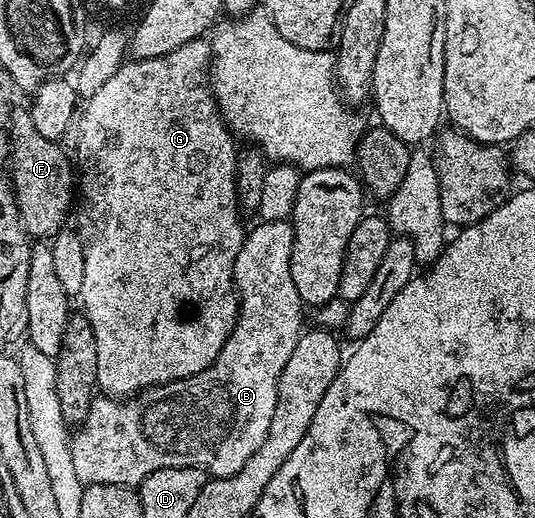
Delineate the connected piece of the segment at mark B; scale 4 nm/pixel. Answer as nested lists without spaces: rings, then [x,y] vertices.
[[[262,222],[256,223],[257,227],[250,229],[243,240],[243,248],[239,248],[239,256],[235,256],[235,268],[233,269],[233,285],[239,291],[239,305],[237,308],[237,323],[229,338],[223,344],[219,356],[211,365],[190,378],[168,382],[166,386],[150,386],[136,396],[130,396],[124,400],[118,400],[112,396],[94,397],[91,408],[87,412],[87,420],[70,437],[71,461],[75,464],[75,476],[88,485],[95,484],[119,484],[120,486],[140,487],[144,478],[148,478],[151,472],[156,470],[172,470],[174,468],[196,468],[205,471],[206,475],[213,478],[230,478],[259,452],[259,444],[267,440],[267,432],[271,428],[271,416],[275,416],[275,404],[279,392],[279,376],[283,376],[283,368],[287,360],[291,360],[291,352],[295,352],[295,344],[301,339],[303,325],[301,326],[301,310],[303,303],[298,290],[295,289],[295,280],[291,280],[291,244],[293,243],[293,223],[287,222]]]

